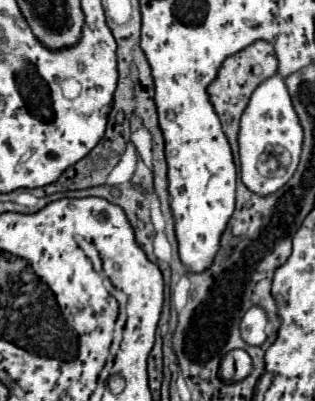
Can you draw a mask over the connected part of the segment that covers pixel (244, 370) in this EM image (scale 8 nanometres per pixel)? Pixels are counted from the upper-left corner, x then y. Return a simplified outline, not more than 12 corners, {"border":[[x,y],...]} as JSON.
{"border":[[232,349],[236,361],[234,381],[252,371],[252,359],[244,349]]}

